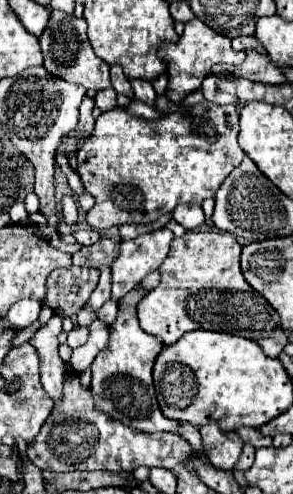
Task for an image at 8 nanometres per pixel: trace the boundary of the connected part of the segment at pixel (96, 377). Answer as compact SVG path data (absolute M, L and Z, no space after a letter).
M134 289L118 301L118 317L110 327L110 341L92 363L90 391L94 393L94 409L120 421L126 427L144 433L172 431L176 427L182 427L184 423L166 419L156 401L156 391L152 385L152 365L164 345L160 339L154 339L138 325L136 305L142 295L146 295L146 291Z

